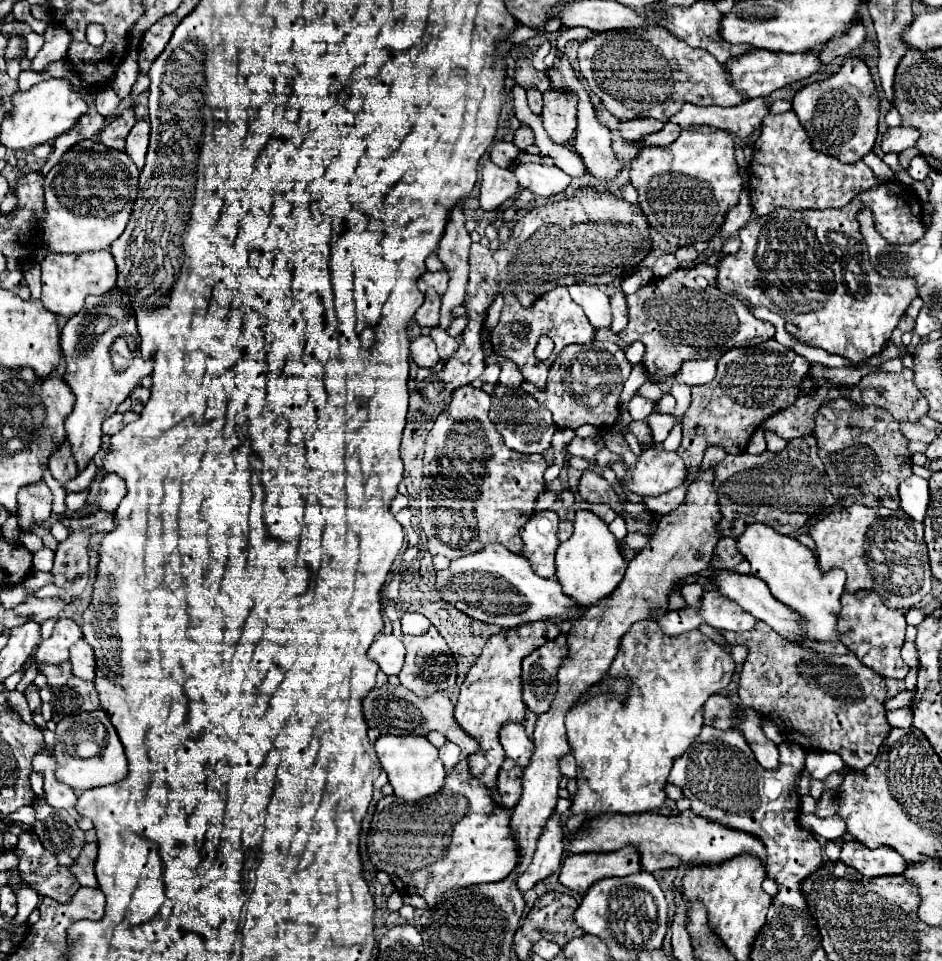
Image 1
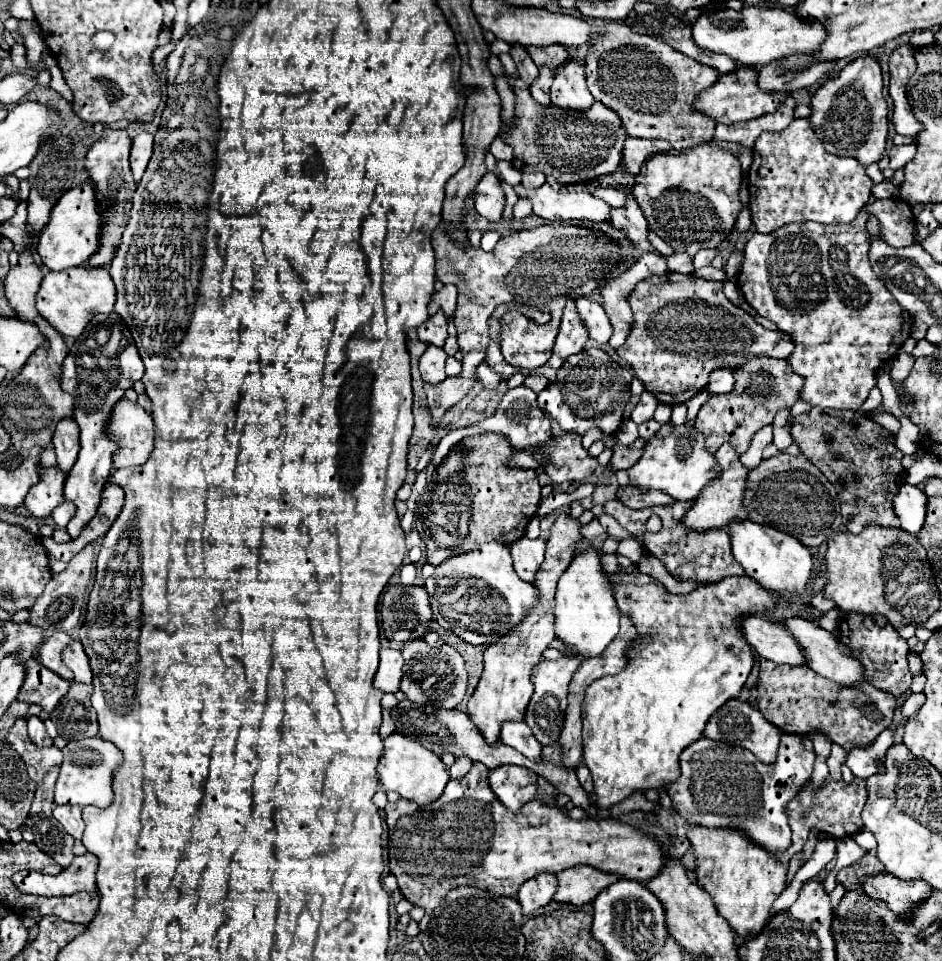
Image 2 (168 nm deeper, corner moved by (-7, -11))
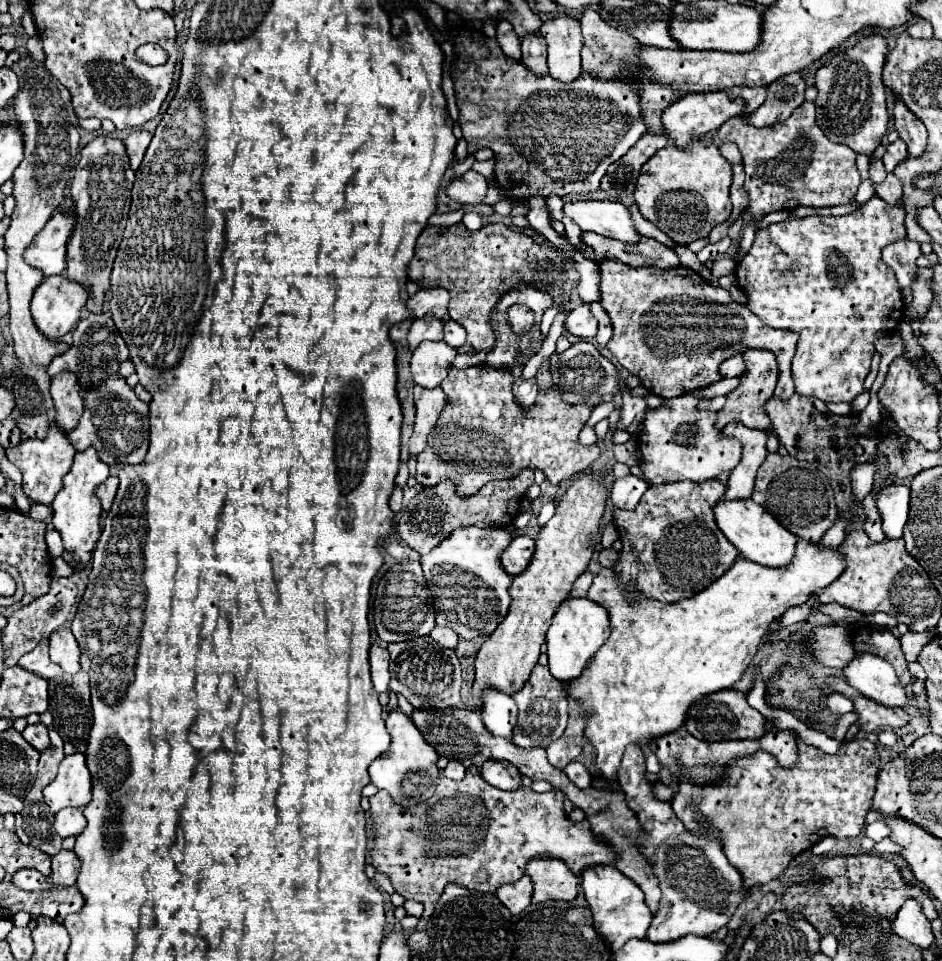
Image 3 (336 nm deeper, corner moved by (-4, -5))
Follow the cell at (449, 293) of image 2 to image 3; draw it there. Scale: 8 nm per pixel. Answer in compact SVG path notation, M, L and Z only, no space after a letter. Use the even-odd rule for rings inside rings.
M434 289L434 291L418 291L406 301L408 309L412 311L412 319L420 319L424 315L432 315L442 319L446 315L448 305L448 291Z

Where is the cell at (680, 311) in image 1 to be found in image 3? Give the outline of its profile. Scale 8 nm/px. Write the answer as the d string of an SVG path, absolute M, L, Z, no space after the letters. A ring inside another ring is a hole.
M602 259L600 263L600 303L604 311L610 315L614 335L608 341L610 353L618 359L618 363L628 369L632 375L638 375L642 385L662 397L672 399L676 395L684 395L696 389L704 389L716 381L720 381L718 365L736 353L744 353L746 349L768 349L778 359L778 383L774 395L780 399L788 399L792 395L792 375L790 363L798 345L798 335L794 331L772 329L762 323L746 305L736 303L730 293L722 287L712 287L704 281L696 271L688 267L676 269L658 269L658 267L626 267L616 259Z

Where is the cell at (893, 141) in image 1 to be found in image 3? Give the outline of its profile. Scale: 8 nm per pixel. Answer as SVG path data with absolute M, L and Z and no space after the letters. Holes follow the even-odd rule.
M896 139L894 143L888 145L888 151L884 155L884 165L886 165L886 171L892 173L894 167L898 163L902 163L904 159L908 159L908 151L906 151L906 143L902 139Z

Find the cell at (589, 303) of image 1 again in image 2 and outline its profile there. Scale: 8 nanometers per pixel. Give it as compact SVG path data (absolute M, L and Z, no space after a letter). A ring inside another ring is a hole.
M579 297L575 301L575 305L577 305L579 315L583 317L583 321L589 327L589 337L595 339L597 343L607 343L613 333L613 327L609 323L609 317L607 317L603 305L599 305L597 301L593 301L589 297Z

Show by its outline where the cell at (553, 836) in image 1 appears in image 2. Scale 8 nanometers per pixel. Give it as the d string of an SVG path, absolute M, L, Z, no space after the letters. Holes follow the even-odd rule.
M539 873L537 877L529 879L517 893L521 903L523 915L533 913L535 909L547 905L557 891L557 875L555 873Z

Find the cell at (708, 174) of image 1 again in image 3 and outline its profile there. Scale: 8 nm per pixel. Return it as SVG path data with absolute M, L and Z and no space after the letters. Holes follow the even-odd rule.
M694 141L686 149L676 149L672 145L656 151L640 169L636 181L636 205L642 217L654 223L660 231L672 237L678 245L702 239L710 227L724 223L730 203L730 183L732 165L720 155L718 147L708 141ZM710 223L710 225L704 225ZM708 227L708 229L704 229Z

